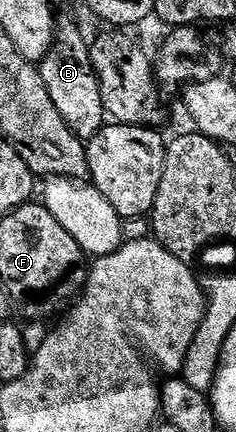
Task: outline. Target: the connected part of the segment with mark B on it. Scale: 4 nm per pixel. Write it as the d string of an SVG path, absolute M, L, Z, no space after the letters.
M57 22L54 45L40 62L40 68L44 87L48 87L48 95L52 95L52 103L56 103L56 111L60 111L64 123L68 123L68 127L83 143L90 141L107 124L108 118L104 99L100 99L100 83L92 67L90 47L87 38L82 38L76 22Z

